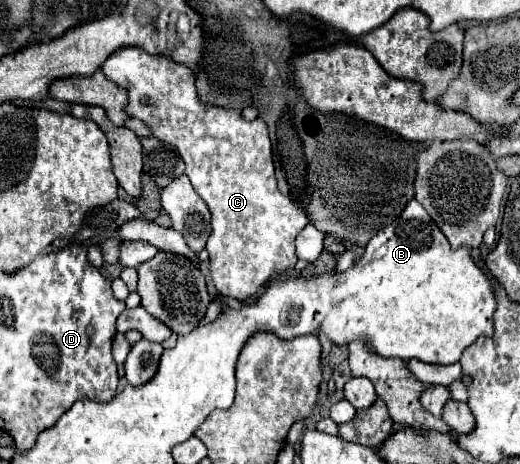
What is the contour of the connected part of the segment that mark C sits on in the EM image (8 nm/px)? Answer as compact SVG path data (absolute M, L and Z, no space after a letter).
M122 47L102 63L102 73L118 87L128 91L126 113L144 121L154 137L174 145L184 159L186 175L192 181L192 187L212 213L212 233L208 237L206 251L210 255L210 273L218 293L246 301L256 297L258 291L274 277L292 269L298 261L294 253L294 239L300 229L306 227L308 217L290 197L278 191L272 143L266 123L260 117L254 121L242 119L240 109L202 103L194 87L194 71L182 63L174 63L168 55L150 55L140 47Z

